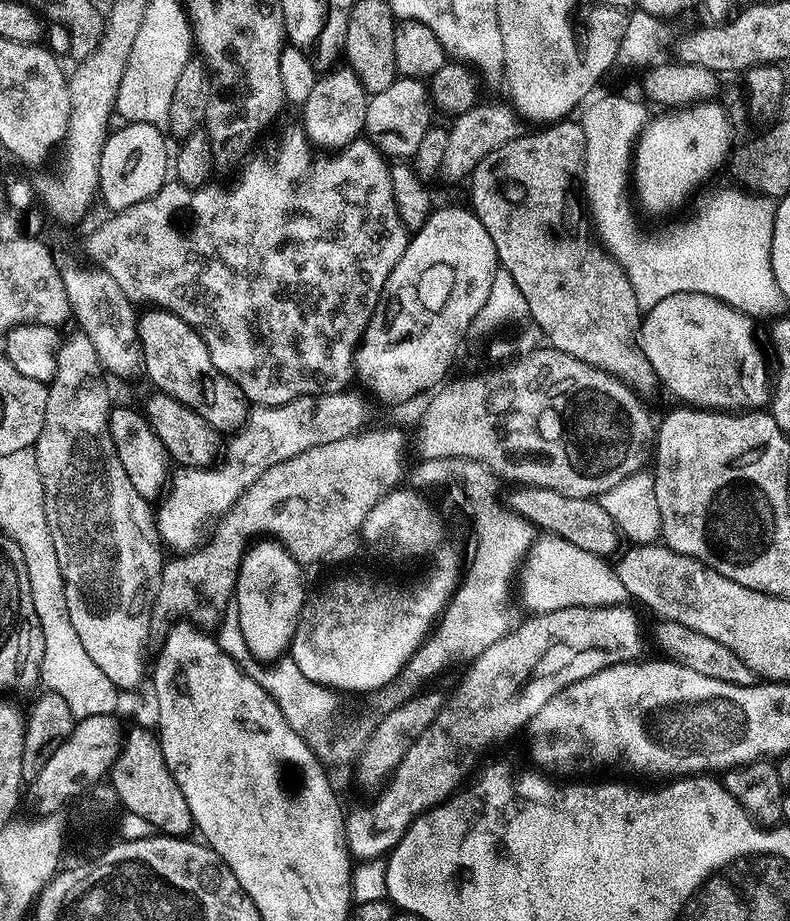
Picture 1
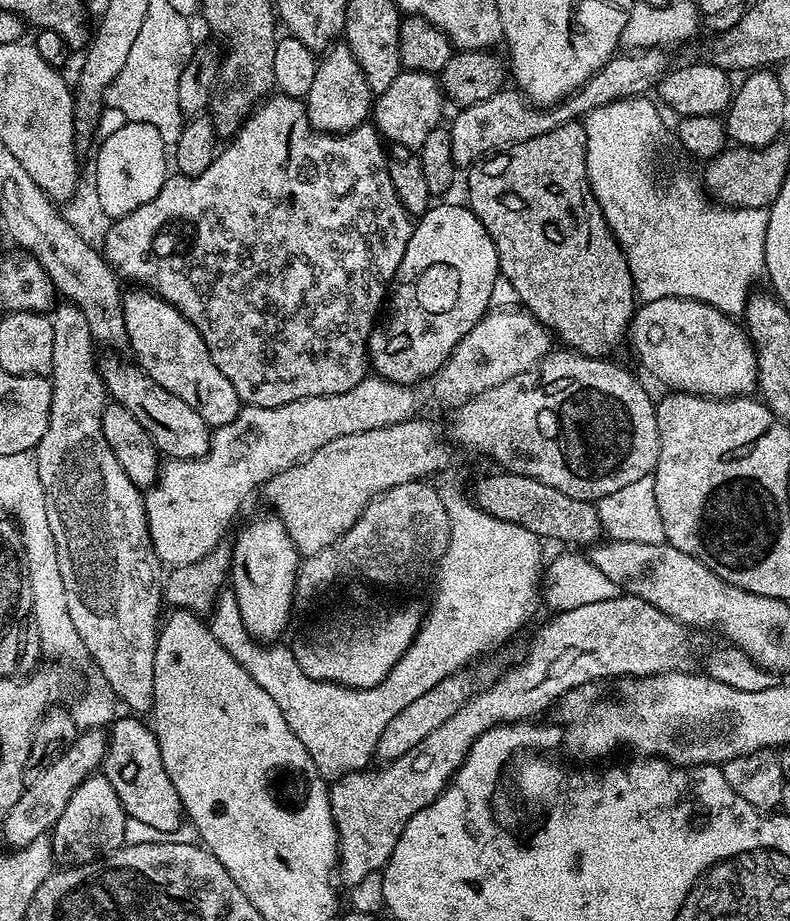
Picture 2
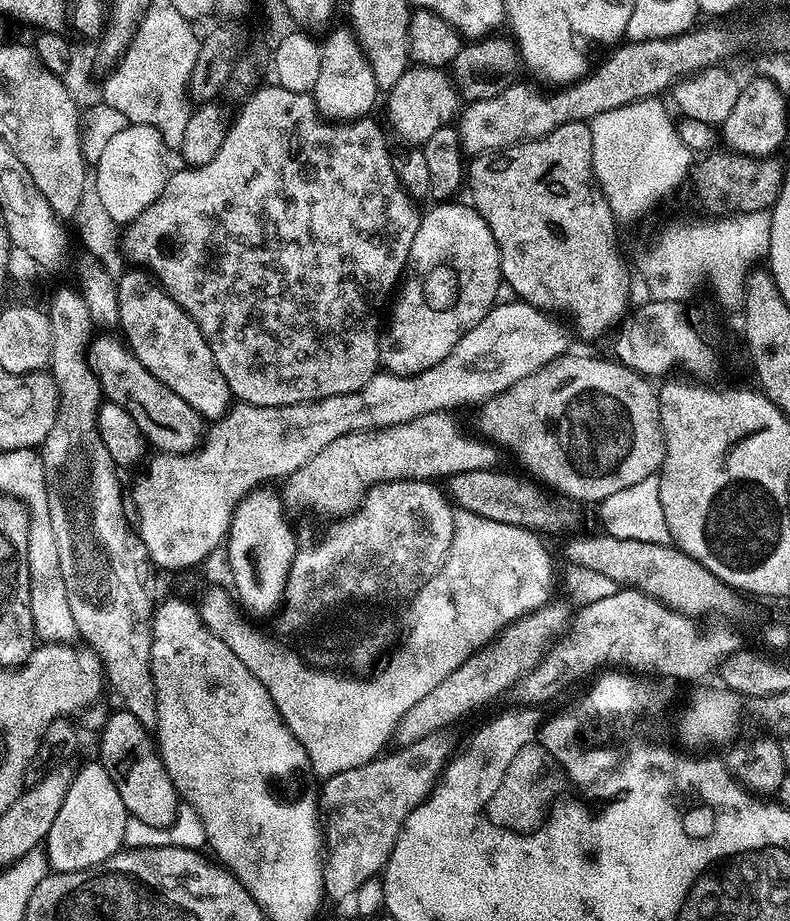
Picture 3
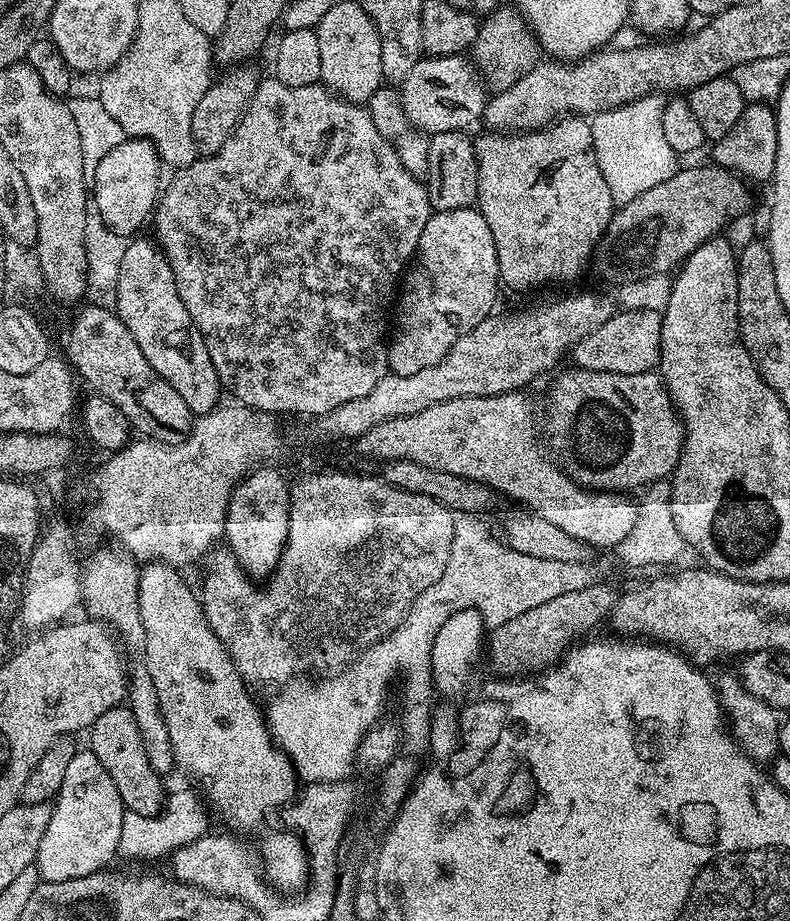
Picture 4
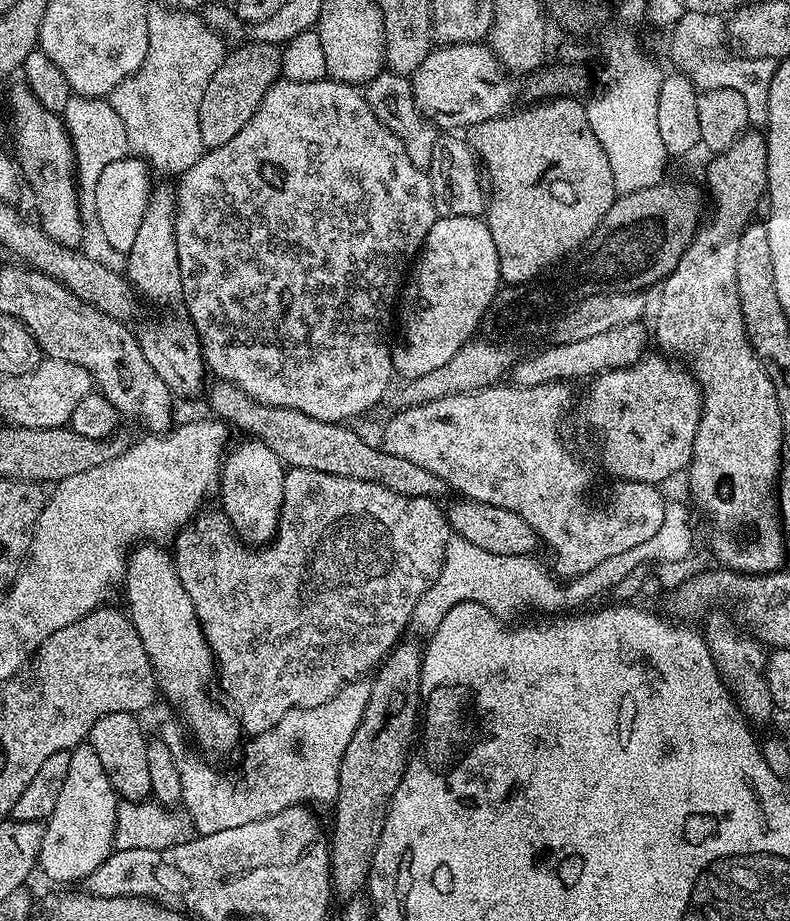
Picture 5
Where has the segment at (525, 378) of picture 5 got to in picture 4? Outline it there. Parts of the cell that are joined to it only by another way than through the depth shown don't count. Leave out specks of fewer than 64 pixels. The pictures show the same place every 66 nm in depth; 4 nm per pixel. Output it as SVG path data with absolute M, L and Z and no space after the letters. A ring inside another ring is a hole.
M632 308L629 312L618 310L598 330L586 334L570 353L575 367L595 372L638 374L655 369L660 363L661 313L652 308Z

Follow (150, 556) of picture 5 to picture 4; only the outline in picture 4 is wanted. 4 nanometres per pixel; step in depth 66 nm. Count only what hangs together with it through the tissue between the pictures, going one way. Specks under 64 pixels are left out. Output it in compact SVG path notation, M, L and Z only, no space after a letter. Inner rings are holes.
M159 562L140 568L143 671L154 682L176 768L189 772L204 787L211 811L213 808L232 827L229 829L248 832L259 822L260 808L287 805L297 795L296 768L276 747L265 713L256 705L226 646L210 630L193 585L191 588L180 572L179 567Z

